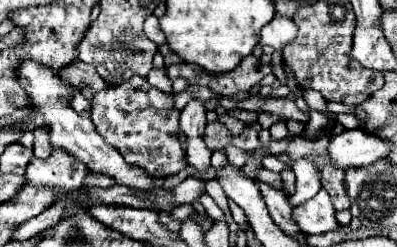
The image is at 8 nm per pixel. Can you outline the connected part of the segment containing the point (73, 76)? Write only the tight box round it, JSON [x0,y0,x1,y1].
[59,59,107,91]

